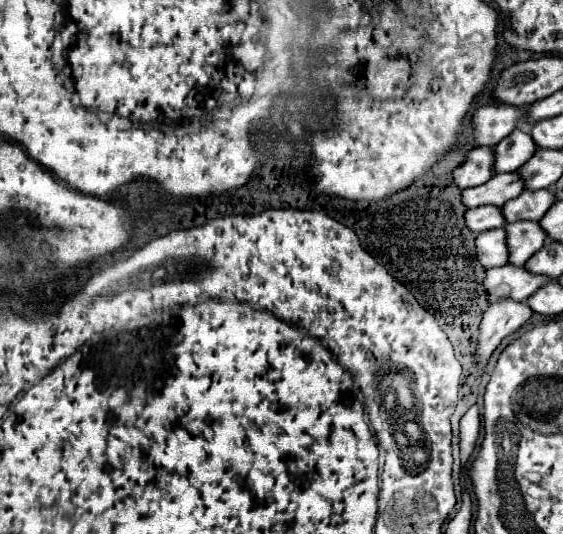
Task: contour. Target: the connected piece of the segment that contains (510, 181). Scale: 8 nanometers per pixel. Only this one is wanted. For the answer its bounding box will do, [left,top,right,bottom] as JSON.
[461,172,523,208]

